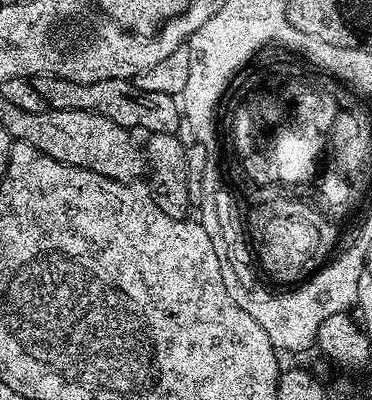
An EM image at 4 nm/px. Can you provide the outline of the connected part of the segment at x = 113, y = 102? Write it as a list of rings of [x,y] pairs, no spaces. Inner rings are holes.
[[[38,77],[34,81],[38,95],[42,95],[49,109],[77,109],[108,117],[123,129],[145,129],[145,134],[176,133],[182,125],[182,109],[176,97],[157,95],[156,92],[141,93],[131,80],[102,79],[96,83],[74,83],[61,77]]]

